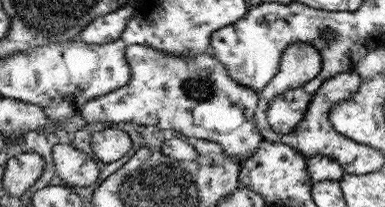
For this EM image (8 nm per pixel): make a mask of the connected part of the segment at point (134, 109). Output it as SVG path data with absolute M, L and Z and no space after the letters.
M136 44L128 49L128 59L132 63L134 72L132 83L128 87L94 98L86 103L82 113L88 124L108 121L118 125L136 123L154 126L157 129L170 129L175 135L188 140L196 138L220 144L226 154L240 164L250 160L262 148L265 137L258 131L256 123L256 110L260 96L247 86L235 82L229 76L226 65L218 61L210 51L193 58L183 58L161 52L150 46Z

